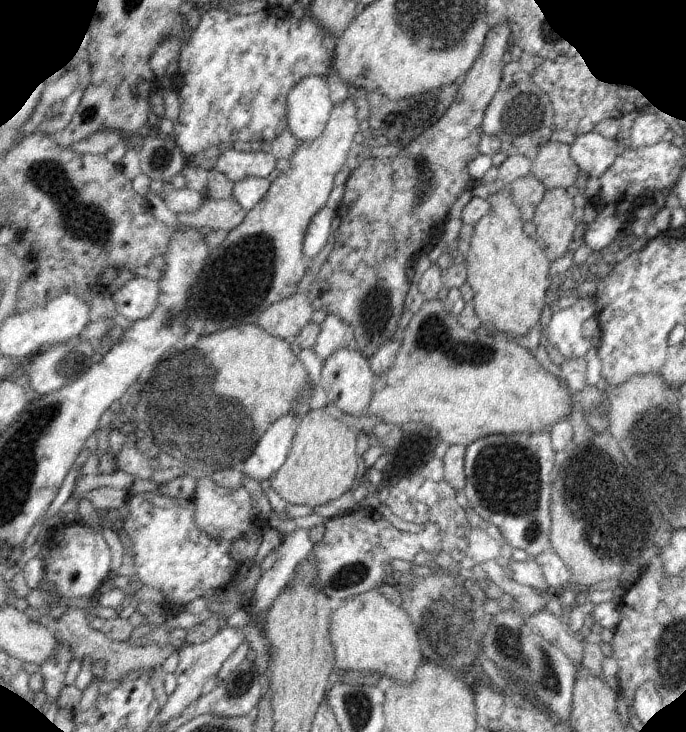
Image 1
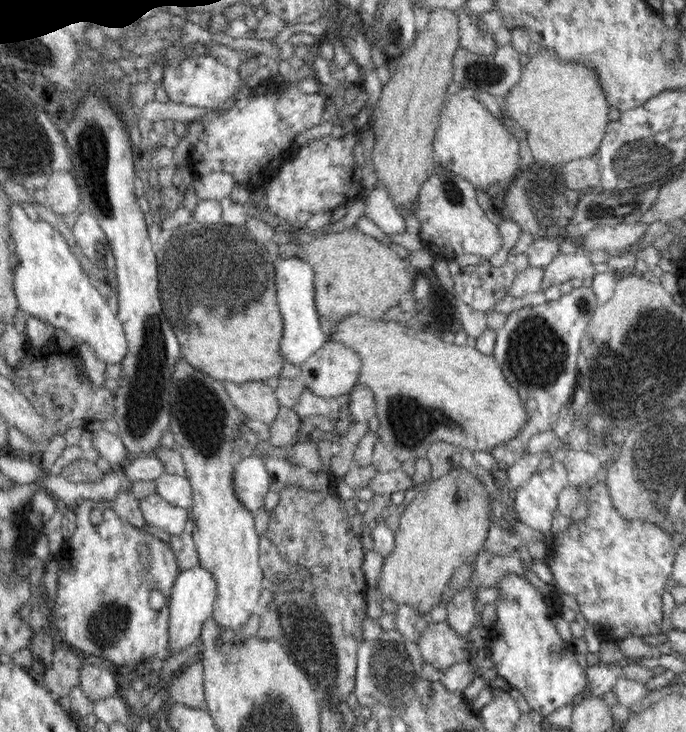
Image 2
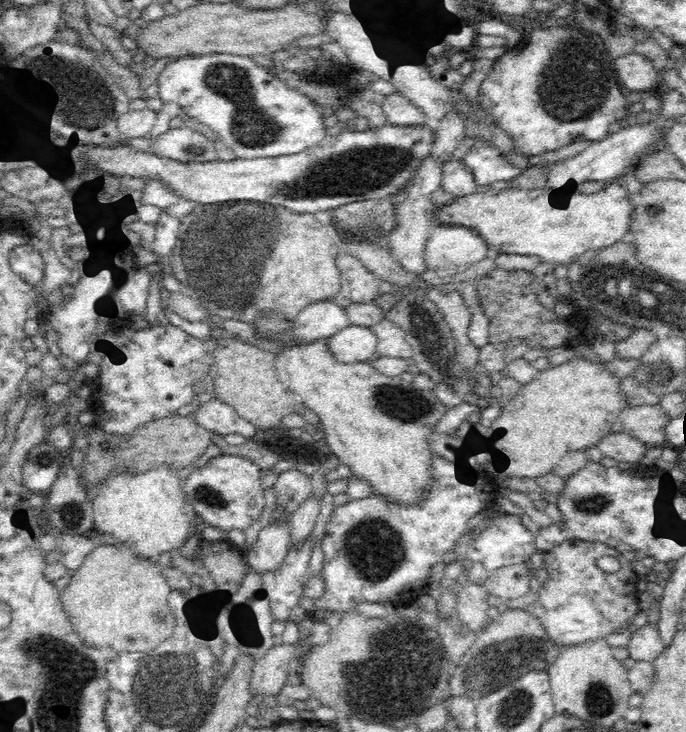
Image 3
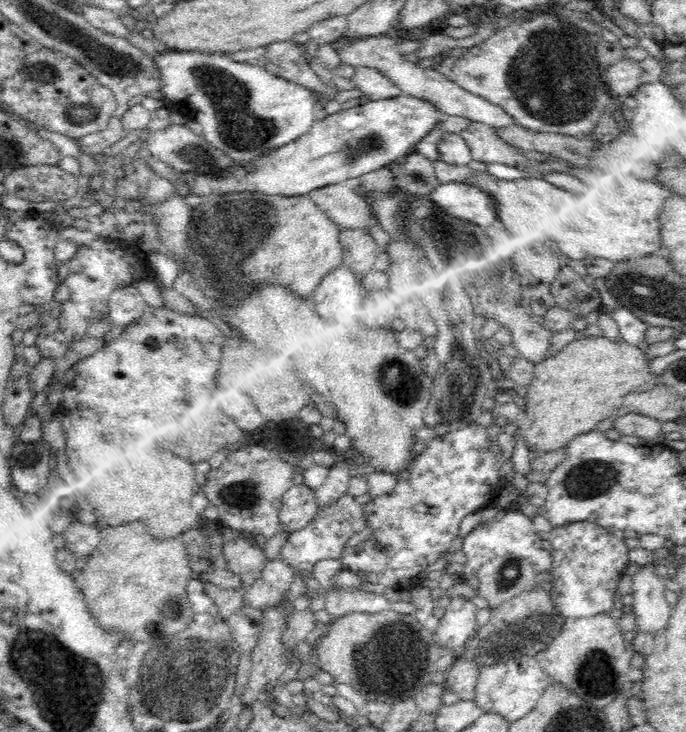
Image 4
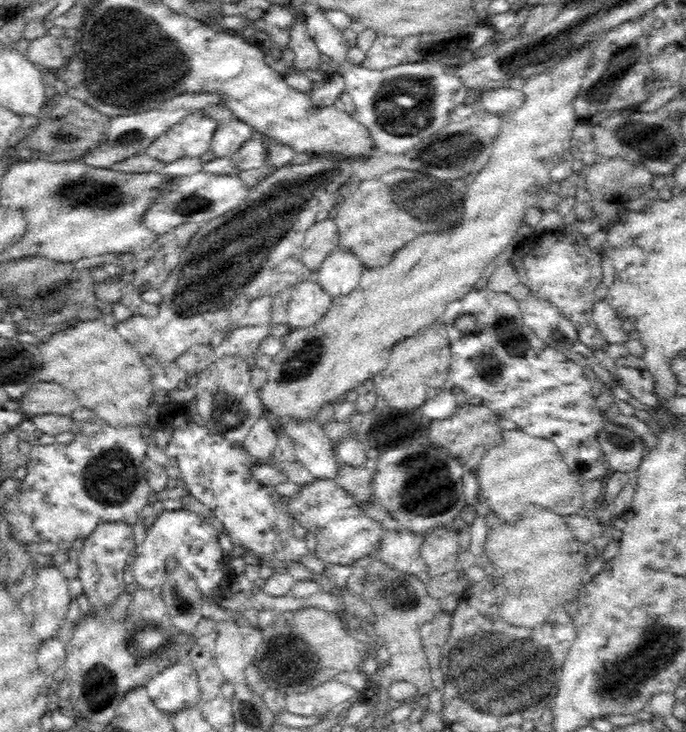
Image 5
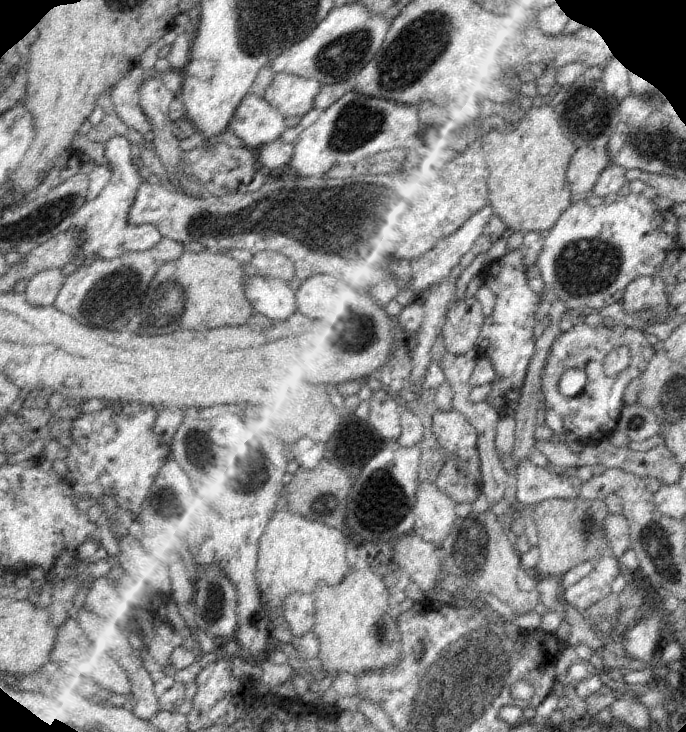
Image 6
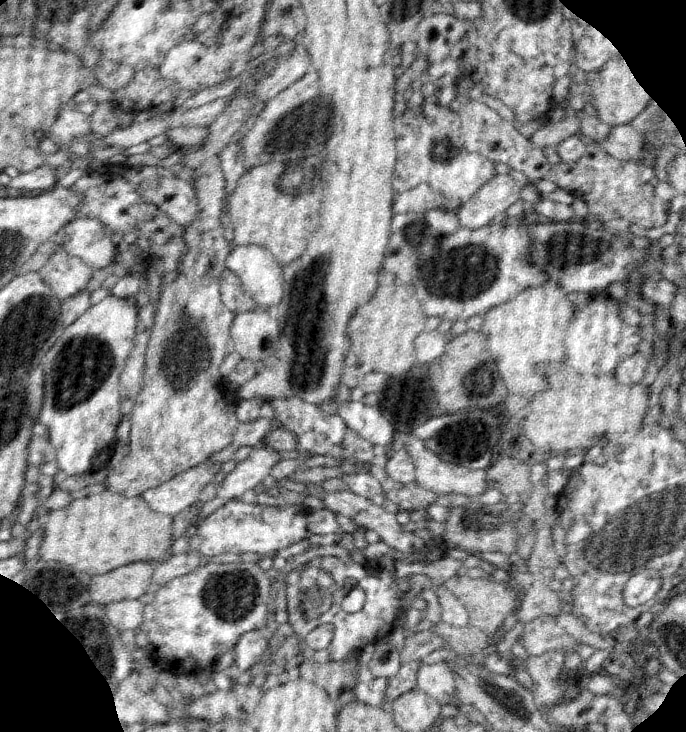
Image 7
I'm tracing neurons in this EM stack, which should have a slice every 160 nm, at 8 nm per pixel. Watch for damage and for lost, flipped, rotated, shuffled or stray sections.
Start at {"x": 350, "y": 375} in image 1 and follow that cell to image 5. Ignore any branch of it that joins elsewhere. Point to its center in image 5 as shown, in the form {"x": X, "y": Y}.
{"x": 307, "y": 303}

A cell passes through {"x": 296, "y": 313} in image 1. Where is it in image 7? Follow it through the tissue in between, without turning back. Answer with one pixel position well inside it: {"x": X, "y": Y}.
{"x": 235, "y": 299}

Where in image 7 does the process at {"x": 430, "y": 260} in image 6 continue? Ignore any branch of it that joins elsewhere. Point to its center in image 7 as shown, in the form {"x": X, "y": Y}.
{"x": 171, "y": 498}

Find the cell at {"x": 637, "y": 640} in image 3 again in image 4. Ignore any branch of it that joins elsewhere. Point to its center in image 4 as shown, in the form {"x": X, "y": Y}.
{"x": 652, "y": 611}

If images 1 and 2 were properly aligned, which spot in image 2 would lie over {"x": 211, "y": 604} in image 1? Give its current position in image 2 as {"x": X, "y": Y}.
{"x": 331, "y": 83}

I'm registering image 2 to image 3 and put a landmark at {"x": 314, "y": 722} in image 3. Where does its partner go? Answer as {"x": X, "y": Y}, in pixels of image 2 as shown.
{"x": 679, "y": 287}

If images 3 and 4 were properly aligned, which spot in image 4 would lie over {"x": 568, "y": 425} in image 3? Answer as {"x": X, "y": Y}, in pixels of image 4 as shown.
{"x": 572, "y": 413}

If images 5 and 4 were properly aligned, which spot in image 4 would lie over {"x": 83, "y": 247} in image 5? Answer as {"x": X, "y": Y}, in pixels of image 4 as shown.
{"x": 618, "y": 253}

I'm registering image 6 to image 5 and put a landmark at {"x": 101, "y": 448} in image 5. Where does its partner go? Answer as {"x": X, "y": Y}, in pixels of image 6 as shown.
{"x": 584, "y": 242}

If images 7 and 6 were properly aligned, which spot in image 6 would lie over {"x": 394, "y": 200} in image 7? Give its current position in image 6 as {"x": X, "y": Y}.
{"x": 172, "y": 397}

